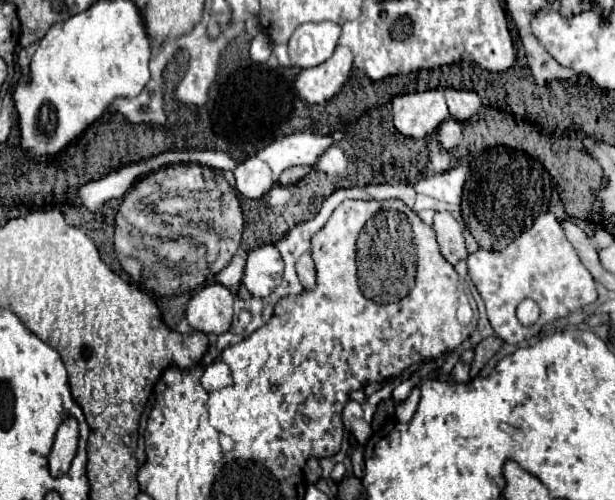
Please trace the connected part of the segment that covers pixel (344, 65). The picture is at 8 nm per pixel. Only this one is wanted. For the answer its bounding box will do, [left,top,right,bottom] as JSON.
[295,45,353,103]

